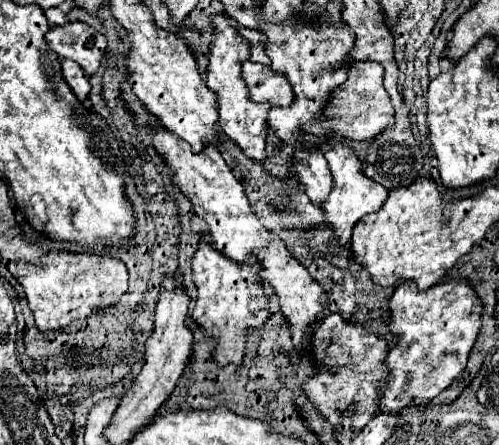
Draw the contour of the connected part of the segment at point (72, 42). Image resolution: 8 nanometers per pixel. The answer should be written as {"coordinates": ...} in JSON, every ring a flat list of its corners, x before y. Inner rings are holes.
{"coordinates":[[66,22,64,26,54,26,44,36,60,60,68,58,78,62,86,76,92,76,98,70,106,52,106,38,84,22]]}

